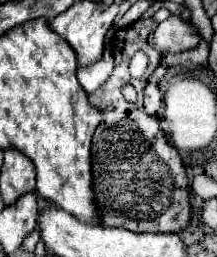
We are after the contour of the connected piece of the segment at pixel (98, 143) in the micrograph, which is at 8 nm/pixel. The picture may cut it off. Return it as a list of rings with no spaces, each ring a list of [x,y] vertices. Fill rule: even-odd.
[[[152,18],[146,20],[138,20],[134,24],[130,24],[124,30],[118,30],[118,44],[114,46],[114,72],[110,74],[110,78],[88,96],[88,102],[100,110],[102,120],[94,132],[92,138],[92,190],[94,190],[94,204],[98,210],[98,218],[102,226],[118,226],[118,228],[126,228],[132,232],[180,232],[190,224],[192,212],[190,212],[190,192],[188,188],[188,176],[186,170],[182,166],[180,154],[178,150],[168,142],[166,134],[162,132],[158,118],[146,114],[146,110],[142,110],[142,92],[146,86],[146,78],[140,80],[132,80],[128,74],[128,54],[126,52],[136,52],[136,50],[144,50],[148,52],[148,66],[158,66],[160,64],[160,56],[156,50],[152,50],[148,44],[144,44],[144,36],[148,36],[154,30],[156,22]],[[126,82],[132,82],[138,90],[138,100],[134,104],[128,104],[122,98],[122,86]]]

